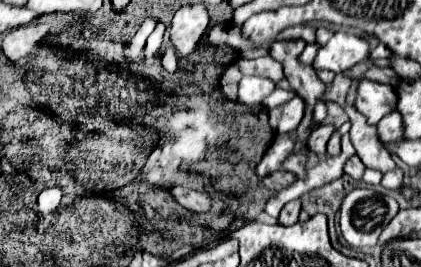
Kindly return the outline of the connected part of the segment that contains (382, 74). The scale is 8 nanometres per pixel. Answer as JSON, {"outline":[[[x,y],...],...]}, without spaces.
{"outline":[[[372,67],[372,69],[366,71],[364,77],[374,79],[374,81],[378,81],[378,83],[390,83],[390,85],[394,85],[394,87],[396,87],[396,81],[400,79],[400,77],[396,75],[396,71],[390,69],[390,67]]]}

